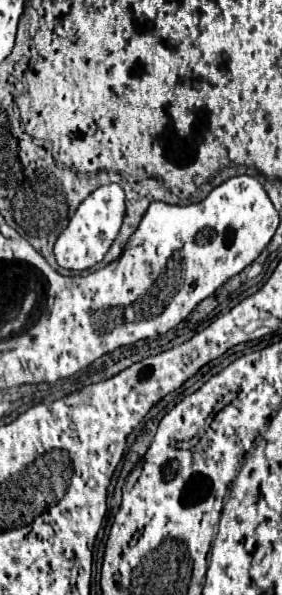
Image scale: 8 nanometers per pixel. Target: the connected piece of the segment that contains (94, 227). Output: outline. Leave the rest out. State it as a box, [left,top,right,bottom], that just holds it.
[55,184,125,270]

